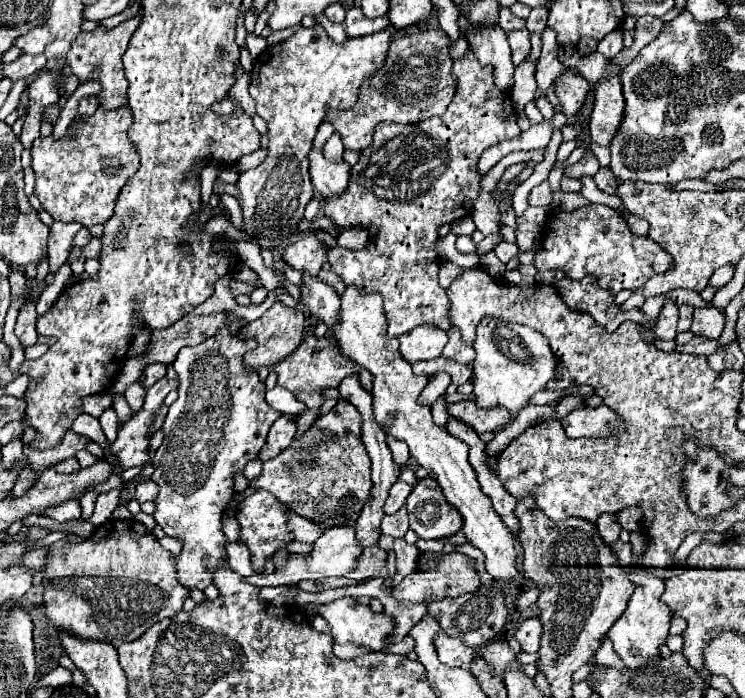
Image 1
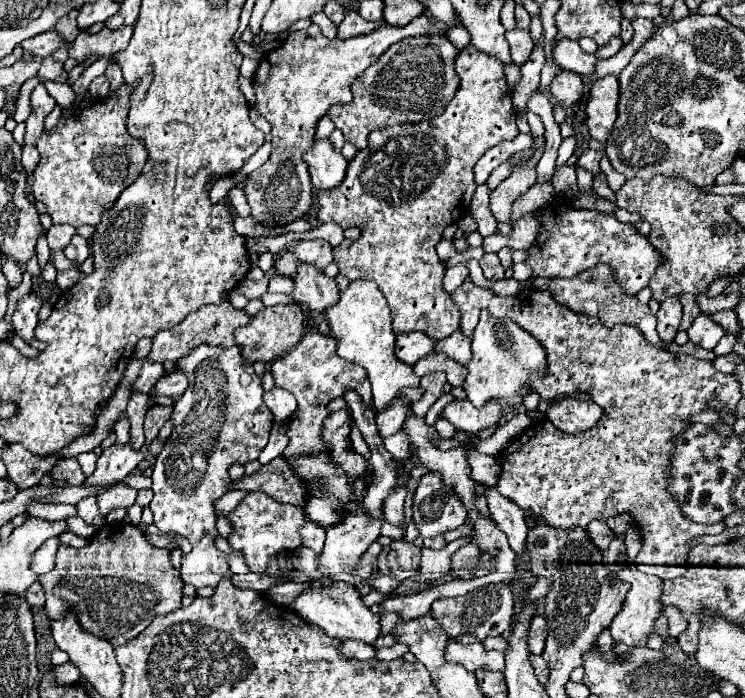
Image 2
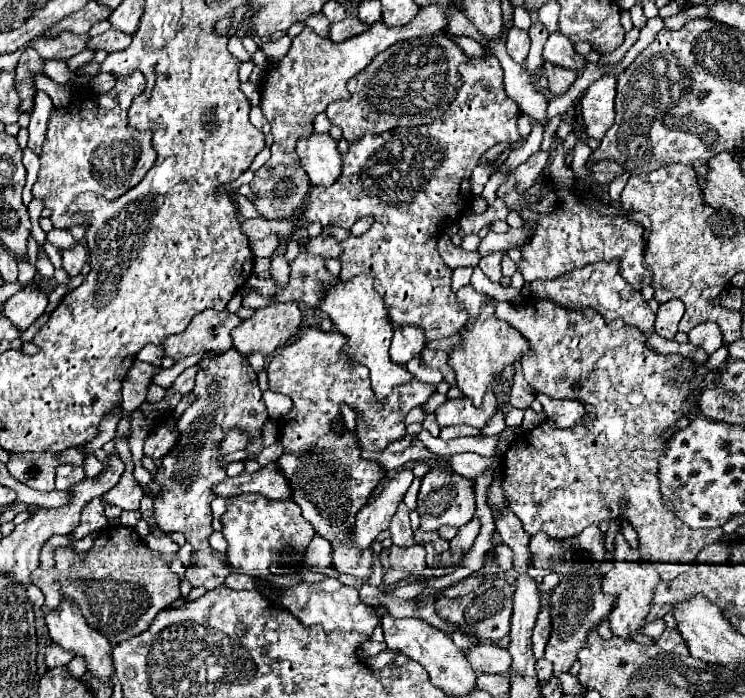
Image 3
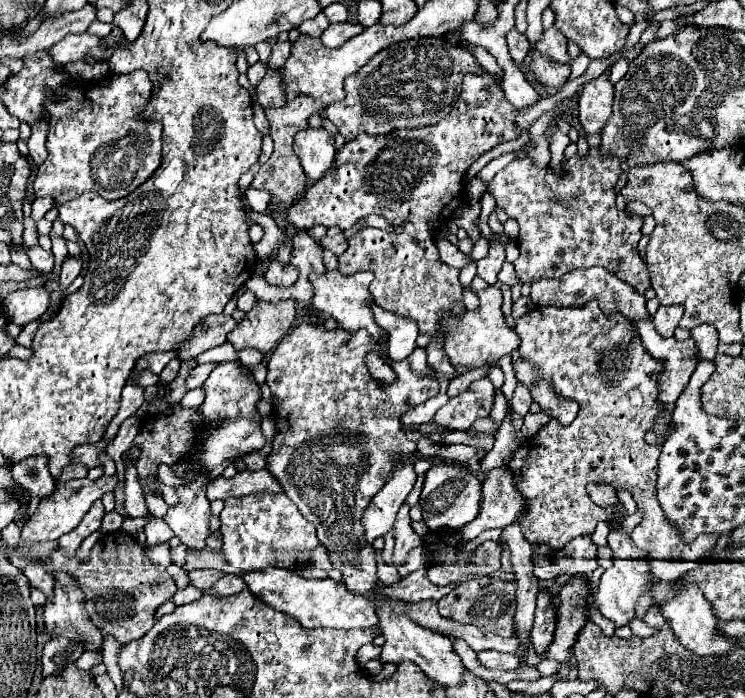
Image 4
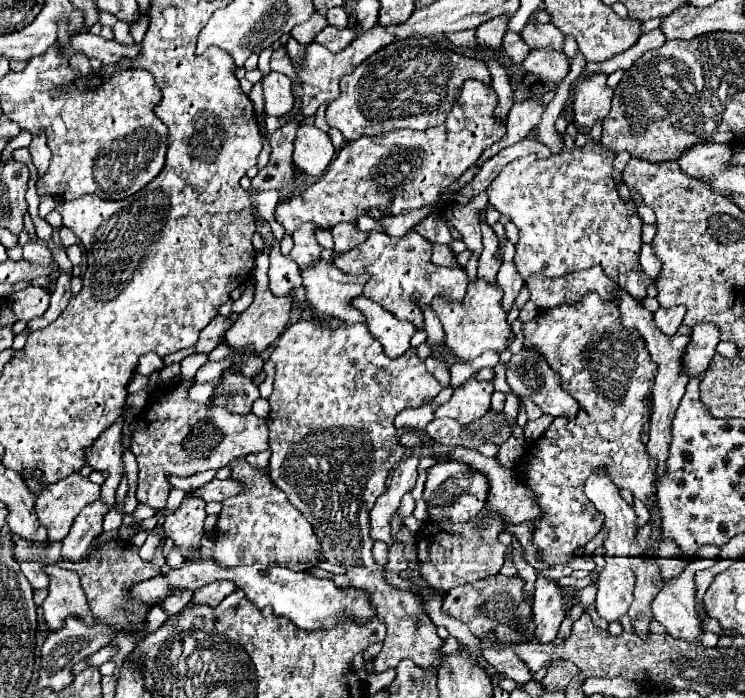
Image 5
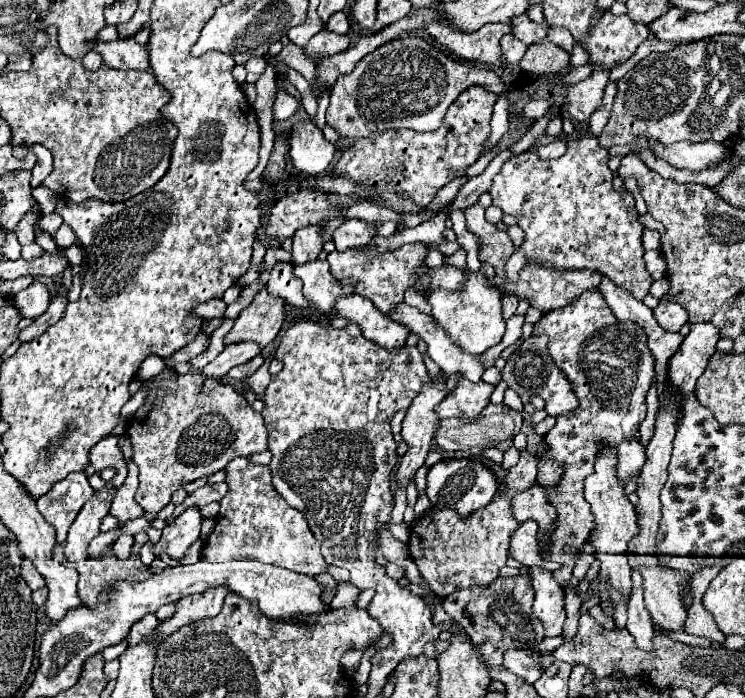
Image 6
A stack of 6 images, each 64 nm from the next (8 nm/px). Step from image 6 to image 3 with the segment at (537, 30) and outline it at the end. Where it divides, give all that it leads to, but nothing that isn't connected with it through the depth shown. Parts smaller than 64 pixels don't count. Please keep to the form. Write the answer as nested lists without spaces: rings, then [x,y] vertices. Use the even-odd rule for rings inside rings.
[[[554,32],[548,36],[548,42],[544,44],[544,58],[556,66],[562,66],[574,72],[584,72],[588,66],[588,60],[582,54],[578,54],[574,44],[560,32]]]

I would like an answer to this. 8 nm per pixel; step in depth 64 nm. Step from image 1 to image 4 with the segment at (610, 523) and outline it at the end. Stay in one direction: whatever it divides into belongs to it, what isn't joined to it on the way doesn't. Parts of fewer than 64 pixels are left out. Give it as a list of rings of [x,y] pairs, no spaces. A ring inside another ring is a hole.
[[[578,536],[564,546],[564,552],[556,552],[556,558],[598,558],[598,546],[590,536]]]

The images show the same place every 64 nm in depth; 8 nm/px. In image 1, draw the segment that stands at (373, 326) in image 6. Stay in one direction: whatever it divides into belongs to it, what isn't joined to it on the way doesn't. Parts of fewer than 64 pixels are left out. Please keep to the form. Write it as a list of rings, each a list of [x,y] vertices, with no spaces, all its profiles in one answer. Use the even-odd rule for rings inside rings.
[[[424,324],[420,328],[414,328],[412,332],[406,332],[404,336],[398,336],[398,340],[402,356],[408,362],[418,362],[438,358],[448,342],[448,336],[444,330],[428,328],[428,324]]]

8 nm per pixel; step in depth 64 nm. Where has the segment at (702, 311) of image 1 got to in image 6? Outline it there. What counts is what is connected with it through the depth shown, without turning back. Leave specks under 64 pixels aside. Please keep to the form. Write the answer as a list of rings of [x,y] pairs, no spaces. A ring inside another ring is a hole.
[[[710,322],[692,324],[690,334],[684,338],[680,350],[672,356],[668,368],[668,382],[682,392],[682,396],[692,394],[696,380],[702,376],[708,358],[716,352],[716,342],[720,340],[718,328]]]

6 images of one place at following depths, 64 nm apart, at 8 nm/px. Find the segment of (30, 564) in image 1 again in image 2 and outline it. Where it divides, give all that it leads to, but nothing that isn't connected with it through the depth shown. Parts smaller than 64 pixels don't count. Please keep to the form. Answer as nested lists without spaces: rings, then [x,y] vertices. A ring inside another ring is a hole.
[[[50,538],[42,544],[42,548],[36,550],[36,556],[32,556],[32,570],[36,572],[36,576],[42,576],[42,574],[52,570],[54,554],[56,554],[58,544],[60,544],[58,538]]]

